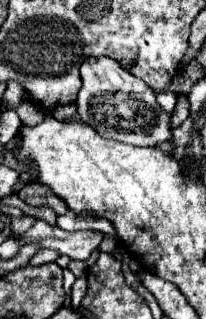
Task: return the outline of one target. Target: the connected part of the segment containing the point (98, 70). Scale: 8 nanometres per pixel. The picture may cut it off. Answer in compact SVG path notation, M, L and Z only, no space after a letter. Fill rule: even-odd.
M86 58L84 64L80 66L80 76L82 76L82 90L76 100L80 120L84 124L90 124L104 138L132 144L132 146L158 146L162 142L172 140L172 128L170 128L172 114L164 112L158 106L156 94L152 88L146 86L146 82L128 74L122 66L116 64L116 60L112 60L112 58ZM118 92L128 94L130 98L134 98L150 108L150 110L146 110L146 118L142 122L138 122L136 118L128 118L128 116L122 118L122 114L118 114Z

